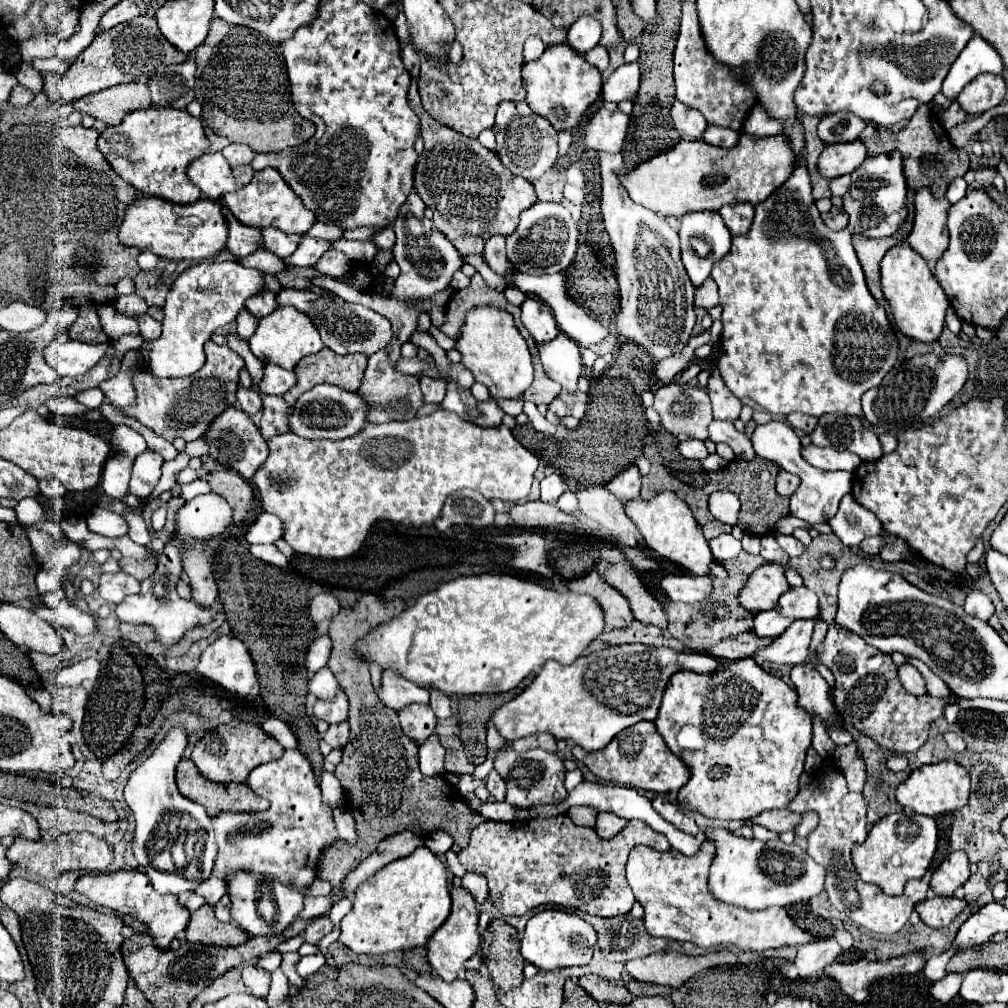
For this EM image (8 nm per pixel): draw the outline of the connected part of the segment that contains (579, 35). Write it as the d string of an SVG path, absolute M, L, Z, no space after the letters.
M579 17L569 29L567 45L573 47L577 53L585 53L599 45L599 39L601 39L599 21L595 21L593 17Z

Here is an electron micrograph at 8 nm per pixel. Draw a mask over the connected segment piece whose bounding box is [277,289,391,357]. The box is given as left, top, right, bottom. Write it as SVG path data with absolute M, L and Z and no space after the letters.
M283 289L277 295L277 305L279 307L295 307L301 313L307 313L307 317L311 317L313 325L317 327L325 347L329 347L331 351L335 351L337 355L347 355L347 353L363 353L363 355L373 355L379 349L383 349L389 341L391 341L391 323L363 307L357 303L347 303L339 297L327 297L315 291L297 291L297 289Z

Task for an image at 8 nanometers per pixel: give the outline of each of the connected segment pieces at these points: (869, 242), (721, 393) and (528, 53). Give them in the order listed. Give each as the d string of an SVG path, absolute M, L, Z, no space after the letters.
M901 227L897 233L893 233L891 237L885 237L885 239L869 239L869 237L863 237L863 235L853 235L853 247L855 247L859 263L861 263L863 271L865 271L865 279L867 279L869 291L871 291L871 295L877 301L883 299L879 263L881 263L883 255L891 247L903 243L909 233L911 233L911 227Z
M715 365L709 371L711 371L711 377L705 389L713 403L713 417L723 419L723 421L735 421L741 413L741 401L727 389Z
M529 37L525 41L525 51L523 51L525 53L525 61L539 59L543 55L543 51L545 51L545 45L543 45L543 41L539 37Z

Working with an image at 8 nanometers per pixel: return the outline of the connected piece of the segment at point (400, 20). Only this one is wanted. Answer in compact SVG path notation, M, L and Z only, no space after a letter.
M400 10L395 19L395 27L397 27L397 37L401 43L411 43L411 33L409 33L409 25L405 19L405 13Z

